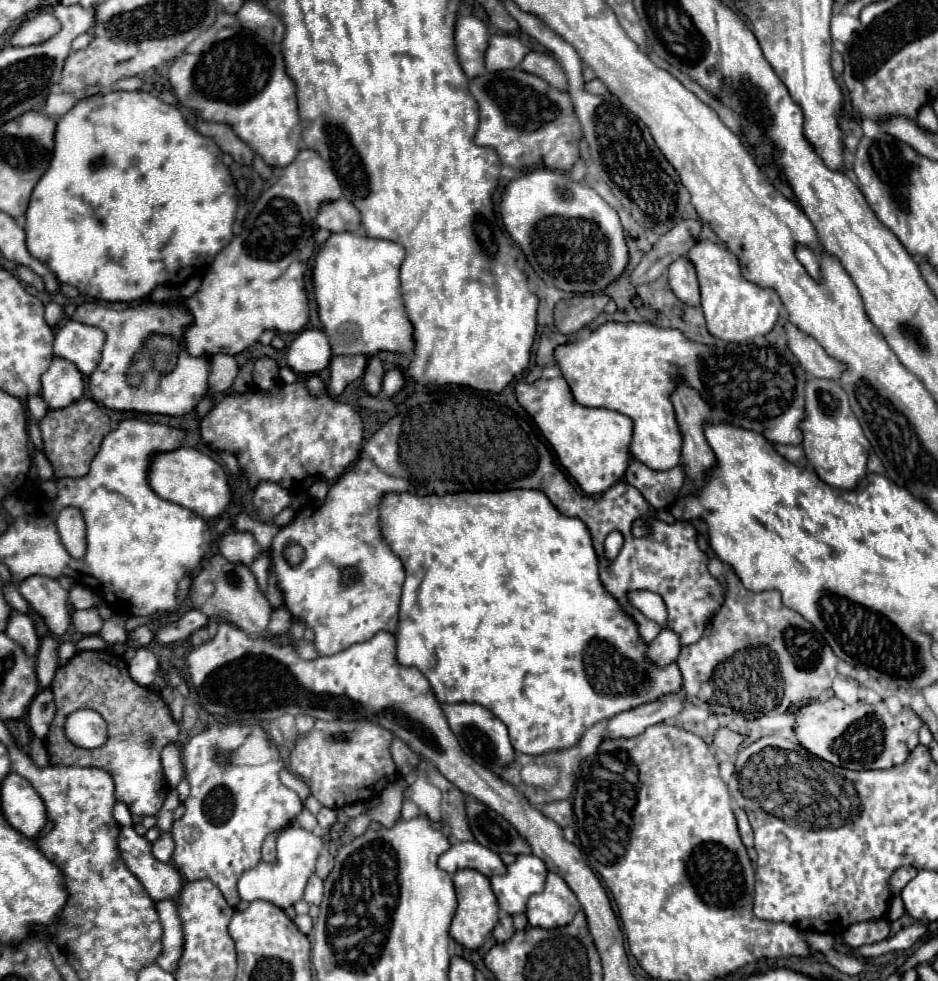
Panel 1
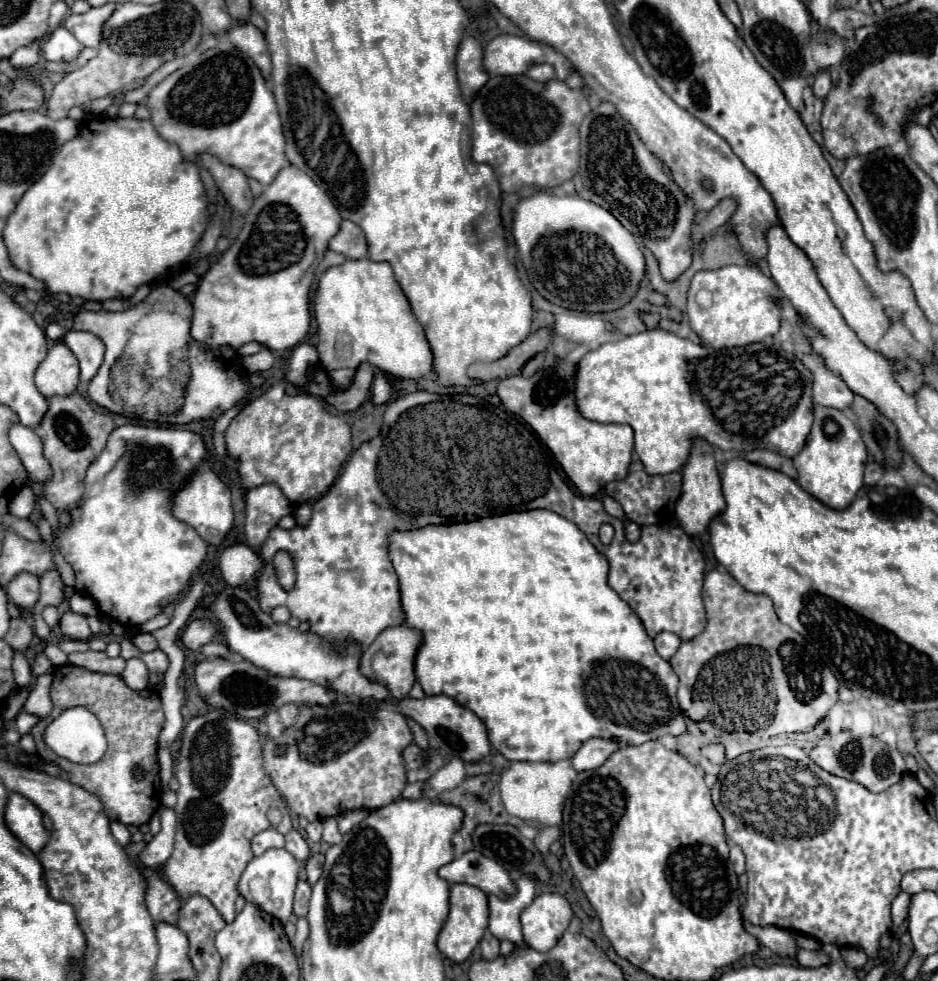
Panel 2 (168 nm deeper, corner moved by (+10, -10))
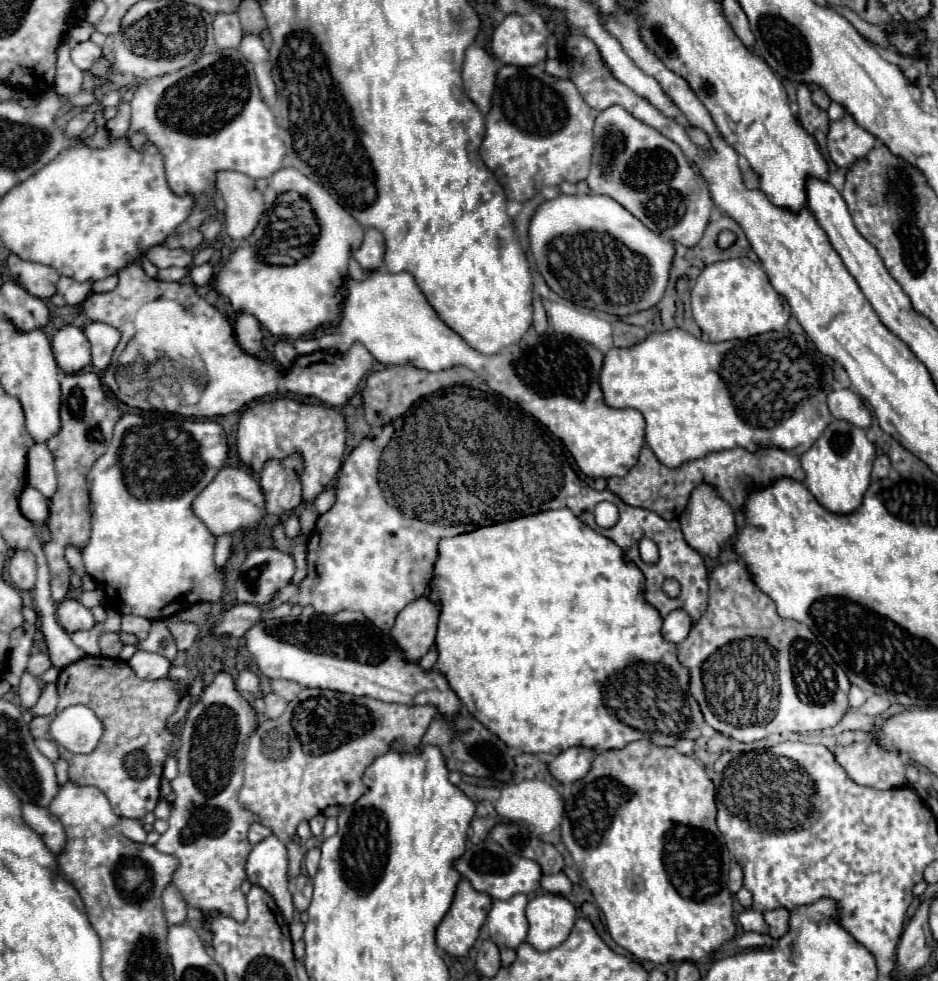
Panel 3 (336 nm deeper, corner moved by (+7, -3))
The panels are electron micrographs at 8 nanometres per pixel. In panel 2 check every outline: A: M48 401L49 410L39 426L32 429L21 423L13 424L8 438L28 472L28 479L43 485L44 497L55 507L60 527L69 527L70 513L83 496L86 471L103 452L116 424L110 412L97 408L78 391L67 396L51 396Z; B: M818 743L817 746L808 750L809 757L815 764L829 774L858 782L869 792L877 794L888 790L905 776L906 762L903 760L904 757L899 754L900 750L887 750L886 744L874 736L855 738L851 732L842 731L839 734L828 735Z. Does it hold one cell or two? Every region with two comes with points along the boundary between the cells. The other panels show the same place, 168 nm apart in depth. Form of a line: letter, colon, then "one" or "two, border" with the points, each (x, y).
A: two, border (34, 429), (33, 431), (42, 444), (44, 457), (52, 472), (51, 479), (43, 485)
B: one

